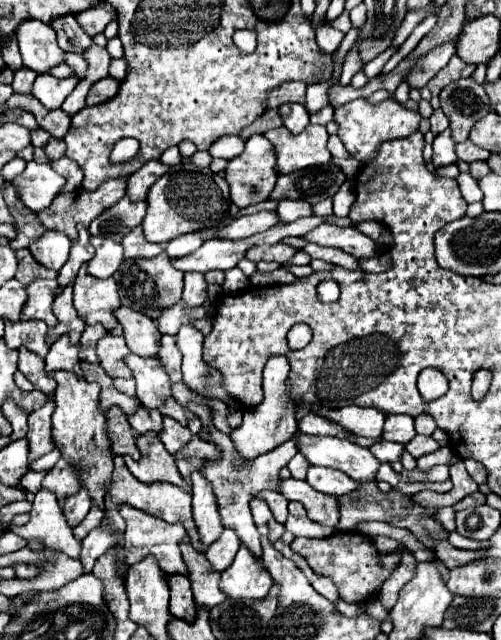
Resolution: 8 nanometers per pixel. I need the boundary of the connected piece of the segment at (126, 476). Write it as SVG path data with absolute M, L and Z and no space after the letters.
M114 457L114 473L112 473L112 483L110 483L110 495L112 499L116 499L118 505L130 505L134 509L140 509L148 515L154 515L154 517L160 517L168 523L174 523L174 521L180 521L192 541L192 547L198 551L198 553L204 553L204 545L200 541L200 535L198 535L198 529L196 529L196 523L194 523L194 517L192 517L192 495L176 485L168 485L168 483L154 483L154 485L146 485L146 483L140 483L130 471L128 467L124 465L124 459L120 457Z

